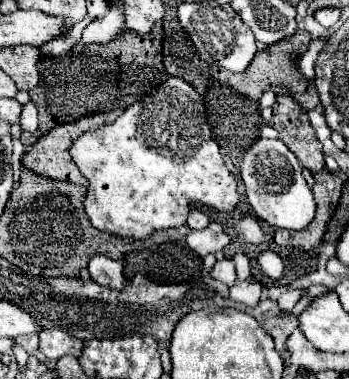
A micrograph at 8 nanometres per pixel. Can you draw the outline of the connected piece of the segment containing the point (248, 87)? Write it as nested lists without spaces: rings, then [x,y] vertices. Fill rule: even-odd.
[[[296,32],[294,36],[284,38],[282,42],[276,42],[274,46],[268,46],[266,50],[256,52],[256,56],[252,58],[246,72],[234,73],[230,72],[230,70],[224,70],[220,66],[212,66],[212,78],[216,78],[216,80],[220,80],[230,88],[234,88],[236,92],[248,94],[248,98],[253,101],[260,100],[263,93],[268,92],[268,90],[274,90],[276,94],[278,92],[288,92],[288,94],[292,94],[296,98],[296,102],[302,104],[304,110],[314,110],[320,104],[318,92],[314,88],[314,80],[308,80],[300,72],[300,68],[294,64],[294,60],[308,50],[310,40],[312,40],[312,36],[308,32]]]

